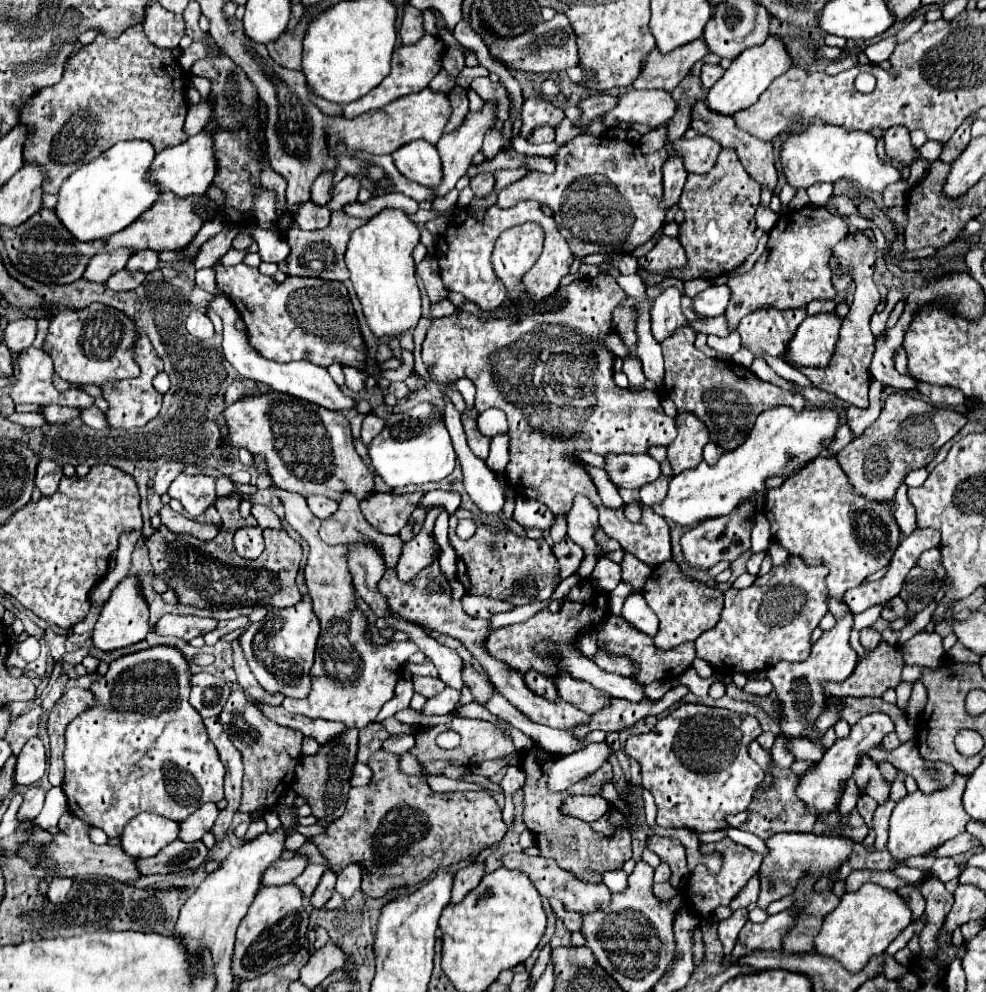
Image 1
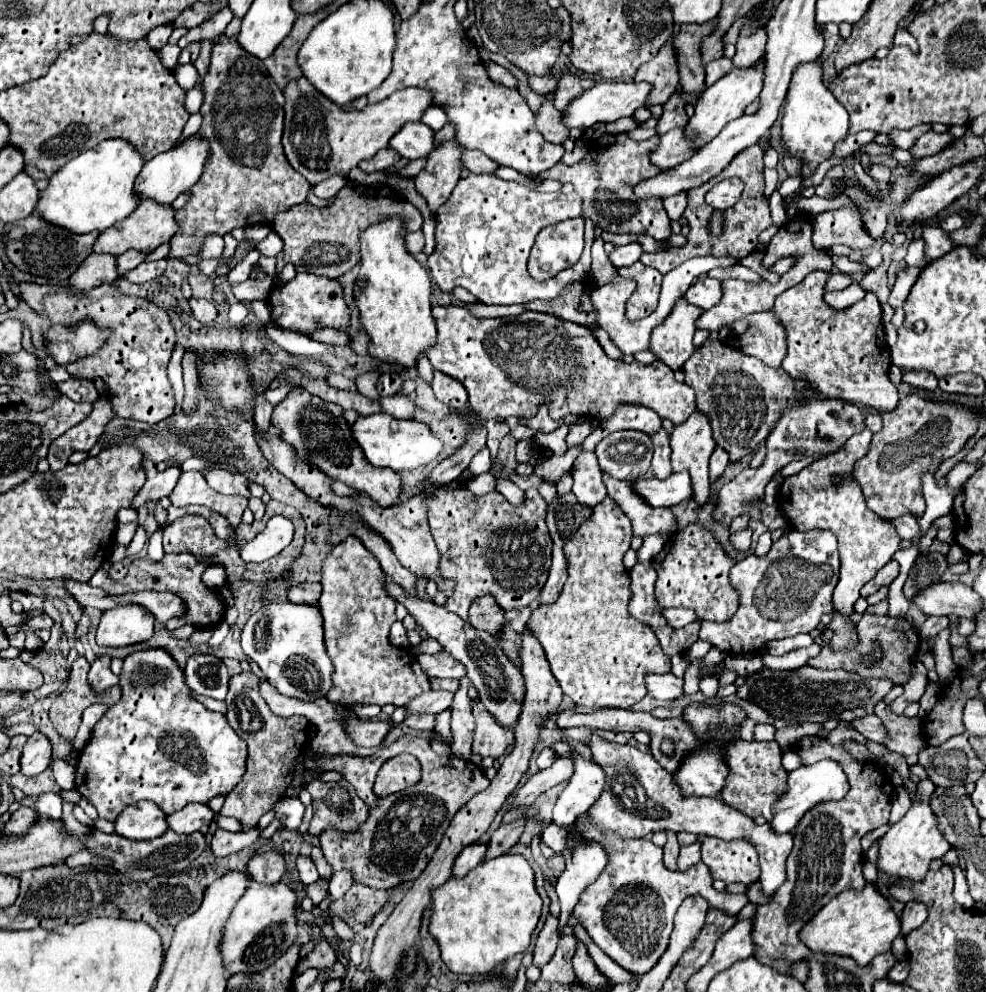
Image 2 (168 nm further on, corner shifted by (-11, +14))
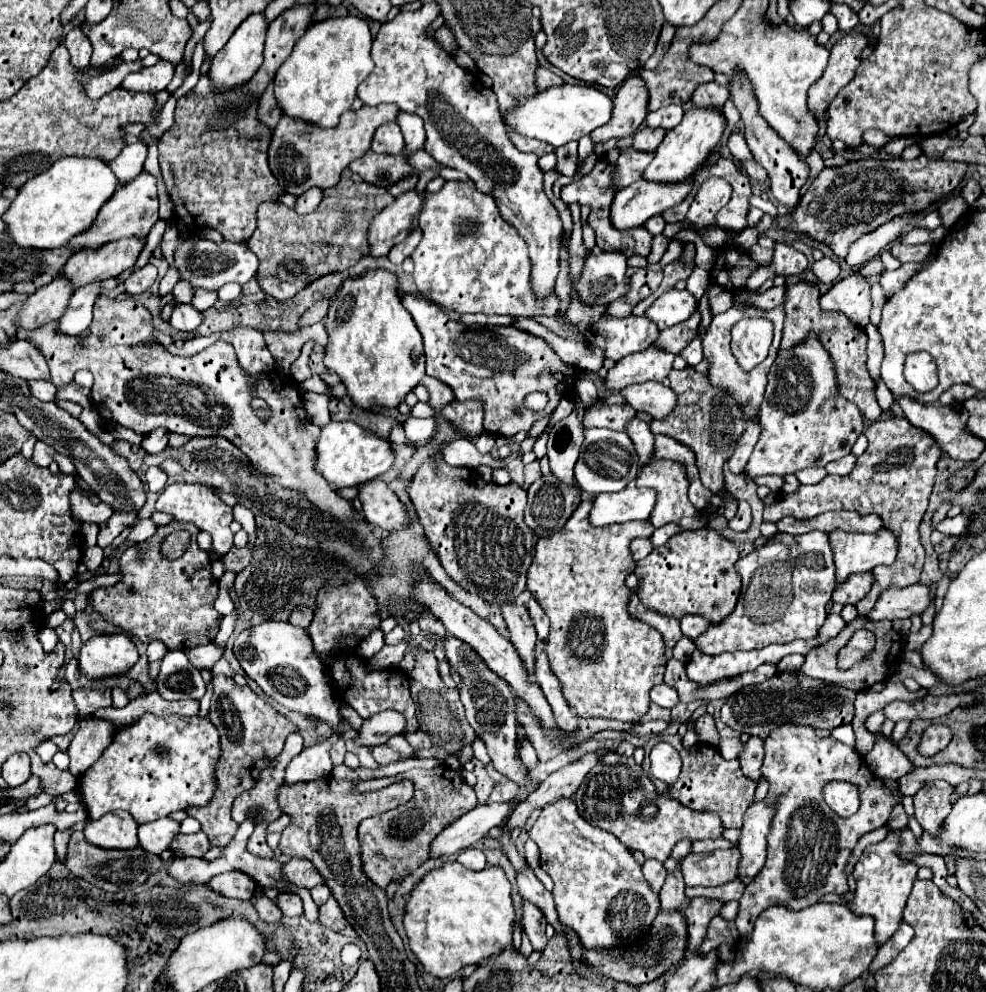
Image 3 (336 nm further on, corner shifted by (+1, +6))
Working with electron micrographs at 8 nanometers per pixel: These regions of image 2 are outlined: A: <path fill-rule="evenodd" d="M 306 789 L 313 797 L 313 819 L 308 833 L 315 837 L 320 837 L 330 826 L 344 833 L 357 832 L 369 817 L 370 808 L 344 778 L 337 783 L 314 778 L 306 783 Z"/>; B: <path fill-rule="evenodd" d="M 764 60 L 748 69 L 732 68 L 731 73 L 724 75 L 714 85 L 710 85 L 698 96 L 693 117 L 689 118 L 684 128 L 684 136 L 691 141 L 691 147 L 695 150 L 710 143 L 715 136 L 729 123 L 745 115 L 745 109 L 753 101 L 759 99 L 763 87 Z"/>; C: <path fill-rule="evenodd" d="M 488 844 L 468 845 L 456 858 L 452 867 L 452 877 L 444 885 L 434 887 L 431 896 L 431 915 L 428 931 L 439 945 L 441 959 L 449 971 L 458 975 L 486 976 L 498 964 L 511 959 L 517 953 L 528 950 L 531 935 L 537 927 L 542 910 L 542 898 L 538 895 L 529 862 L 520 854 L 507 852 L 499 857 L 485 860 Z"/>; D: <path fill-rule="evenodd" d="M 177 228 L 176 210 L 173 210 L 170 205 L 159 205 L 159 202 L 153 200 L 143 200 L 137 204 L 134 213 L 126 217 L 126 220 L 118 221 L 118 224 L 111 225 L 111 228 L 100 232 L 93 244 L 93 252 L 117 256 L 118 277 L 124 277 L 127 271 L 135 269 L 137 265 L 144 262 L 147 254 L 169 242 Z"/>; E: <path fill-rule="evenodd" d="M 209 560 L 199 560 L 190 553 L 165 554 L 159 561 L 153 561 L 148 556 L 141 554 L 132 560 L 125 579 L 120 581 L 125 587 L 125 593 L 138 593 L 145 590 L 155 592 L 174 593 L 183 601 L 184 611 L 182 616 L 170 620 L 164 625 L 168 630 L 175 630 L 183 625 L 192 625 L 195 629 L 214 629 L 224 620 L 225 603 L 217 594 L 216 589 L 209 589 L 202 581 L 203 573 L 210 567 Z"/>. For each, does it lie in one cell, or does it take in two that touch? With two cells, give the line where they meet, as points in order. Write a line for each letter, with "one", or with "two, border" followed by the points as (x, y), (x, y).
A: one
B: one
C: two, border (484, 860), (461, 877), (452, 876)
D: two, border (146, 254), (138, 250), (129, 249), (117, 256)
E: one

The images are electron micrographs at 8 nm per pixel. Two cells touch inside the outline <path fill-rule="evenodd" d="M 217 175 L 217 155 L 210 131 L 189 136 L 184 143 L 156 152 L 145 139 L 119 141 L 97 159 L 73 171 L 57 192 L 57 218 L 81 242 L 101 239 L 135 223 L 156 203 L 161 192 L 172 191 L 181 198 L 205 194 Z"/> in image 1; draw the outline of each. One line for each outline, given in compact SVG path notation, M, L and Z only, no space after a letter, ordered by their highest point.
M210 131L189 136L184 143L167 147L157 152L150 169L151 179L155 180L161 192L172 191L181 198L188 195L205 194L208 188L213 185L217 175L217 155L214 139Z
M145 139L114 144L64 180L60 192L57 192L57 218L81 242L107 241L108 237L131 226L160 197L160 188L151 179L150 172L156 154L152 143Z

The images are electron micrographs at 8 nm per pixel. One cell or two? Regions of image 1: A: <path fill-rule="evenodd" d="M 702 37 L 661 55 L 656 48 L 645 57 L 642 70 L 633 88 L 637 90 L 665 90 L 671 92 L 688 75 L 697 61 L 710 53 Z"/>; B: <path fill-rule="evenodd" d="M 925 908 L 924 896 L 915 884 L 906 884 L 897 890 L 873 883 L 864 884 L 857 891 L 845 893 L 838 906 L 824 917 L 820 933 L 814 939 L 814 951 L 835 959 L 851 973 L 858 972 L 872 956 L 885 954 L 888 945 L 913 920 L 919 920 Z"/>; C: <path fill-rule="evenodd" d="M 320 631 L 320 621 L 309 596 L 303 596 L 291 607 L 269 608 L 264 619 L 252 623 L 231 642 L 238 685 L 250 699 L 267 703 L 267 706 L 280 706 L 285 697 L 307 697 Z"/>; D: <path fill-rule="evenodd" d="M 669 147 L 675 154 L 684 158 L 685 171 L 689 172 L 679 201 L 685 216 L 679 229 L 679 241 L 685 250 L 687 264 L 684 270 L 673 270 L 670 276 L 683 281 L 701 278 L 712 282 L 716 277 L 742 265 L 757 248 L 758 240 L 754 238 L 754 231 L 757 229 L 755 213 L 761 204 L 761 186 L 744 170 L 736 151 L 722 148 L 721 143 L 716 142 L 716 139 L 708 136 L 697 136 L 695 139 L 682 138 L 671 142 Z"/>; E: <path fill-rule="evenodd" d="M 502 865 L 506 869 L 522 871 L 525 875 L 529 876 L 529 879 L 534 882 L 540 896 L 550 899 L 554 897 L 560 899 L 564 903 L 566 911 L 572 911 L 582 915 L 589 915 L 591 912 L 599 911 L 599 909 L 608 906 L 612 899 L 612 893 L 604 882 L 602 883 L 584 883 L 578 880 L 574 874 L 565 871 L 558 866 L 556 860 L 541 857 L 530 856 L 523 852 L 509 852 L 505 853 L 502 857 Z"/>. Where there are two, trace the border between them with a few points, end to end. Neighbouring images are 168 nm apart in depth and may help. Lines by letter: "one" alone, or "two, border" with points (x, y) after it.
A: one
B: two, border (897, 890), (907, 902), (913, 919)
C: two, border (239, 638), (244, 660), (256, 681), (266, 690), (273, 693), (282, 693), (285, 696)
D: two, border (723, 148), (716, 155), (716, 161), (709, 170), (702, 173), (689, 173)
E: one

